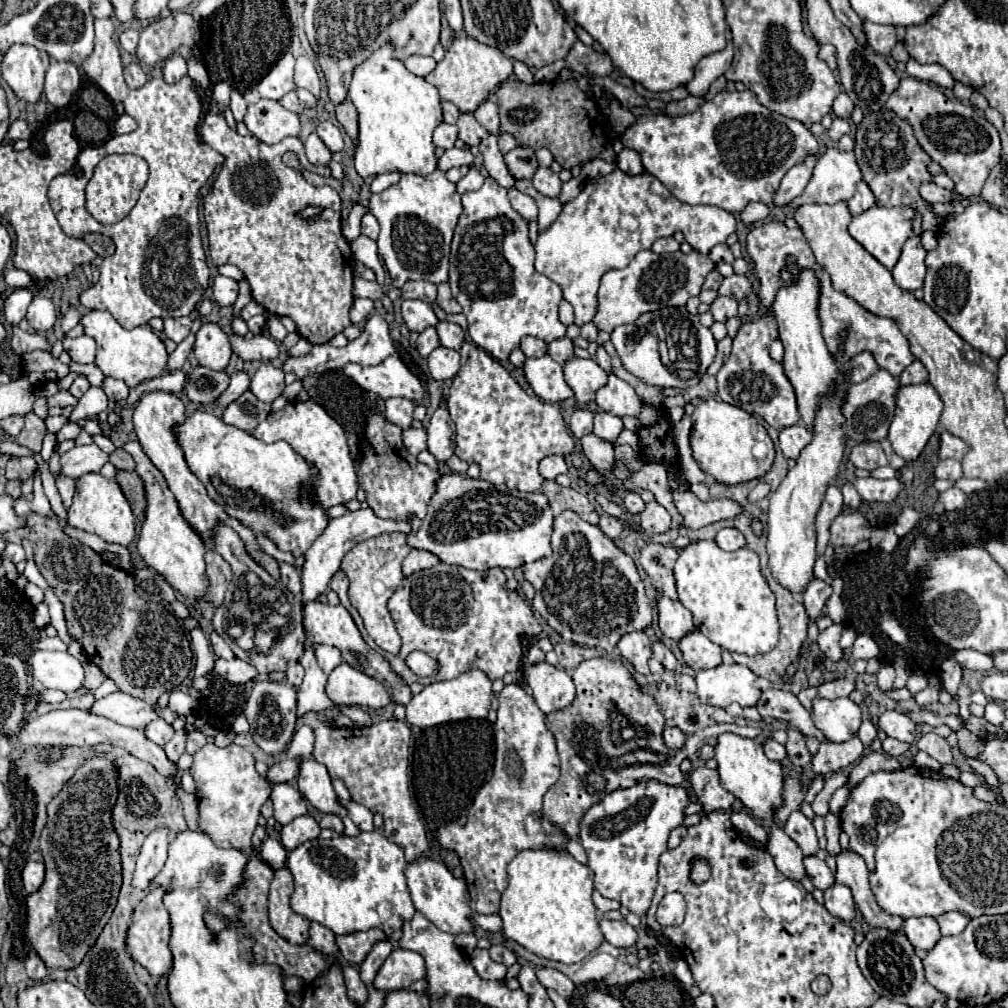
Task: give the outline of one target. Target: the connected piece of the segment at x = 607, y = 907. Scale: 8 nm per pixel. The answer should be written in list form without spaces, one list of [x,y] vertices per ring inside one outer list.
[[[594,891],[594,905],[596,905],[600,911],[612,911],[612,909],[620,909],[620,903],[618,903],[618,901],[606,899],[606,897],[602,897],[598,891]]]

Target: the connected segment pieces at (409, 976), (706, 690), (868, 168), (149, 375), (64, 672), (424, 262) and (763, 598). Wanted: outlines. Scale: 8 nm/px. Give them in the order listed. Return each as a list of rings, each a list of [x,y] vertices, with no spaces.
[[[394,949],[384,965],[380,967],[374,987],[382,991],[392,991],[392,989],[408,989],[414,981],[422,979],[426,975],[426,965],[424,957],[416,951],[410,949]]]
[[[722,663],[714,669],[706,669],[706,671],[696,673],[700,701],[714,705],[714,707],[728,707],[730,703],[738,703],[742,707],[756,705],[760,699],[760,689],[754,685],[754,681],[756,681],[756,675],[744,665],[724,665]]]
[[[886,107],[880,111],[868,111],[856,129],[854,153],[864,181],[876,197],[876,205],[908,205],[922,215],[922,231],[938,229],[944,219],[936,215],[930,203],[920,195],[920,185],[932,181],[932,173],[928,171],[932,159],[916,141],[912,125]]]
[[[90,311],[86,313],[80,323],[84,325],[84,333],[92,335],[98,343],[98,369],[106,377],[122,379],[132,389],[140,383],[148,383],[156,377],[164,377],[170,373],[168,369],[168,351],[158,337],[156,331],[152,331],[148,325],[136,327],[136,329],[124,329],[108,311]]]
[[[36,651],[30,659],[36,667],[32,673],[46,689],[60,689],[72,693],[84,685],[84,667],[70,653]]]
[[[436,169],[430,175],[412,175],[406,173],[402,179],[382,193],[374,193],[368,203],[368,211],[378,219],[380,223],[380,235],[378,235],[378,255],[384,259],[384,267],[392,277],[394,287],[402,287],[408,279],[426,279],[430,283],[444,283],[448,281],[448,255],[450,255],[450,241],[454,227],[458,223],[462,203],[460,195],[456,193],[456,185],[450,183],[444,175],[444,171]]]
[[[714,541],[690,543],[678,555],[674,565],[676,591],[680,603],[692,611],[694,623],[702,635],[726,651],[760,655],[778,643],[776,597],[768,581],[760,573],[758,555],[742,547],[738,551],[722,551]]]

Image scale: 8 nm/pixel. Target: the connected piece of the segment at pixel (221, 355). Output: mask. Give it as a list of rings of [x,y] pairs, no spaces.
[[[202,323],[196,331],[194,355],[200,365],[210,367],[214,371],[224,371],[230,363],[232,347],[228,335],[222,331],[218,323]]]

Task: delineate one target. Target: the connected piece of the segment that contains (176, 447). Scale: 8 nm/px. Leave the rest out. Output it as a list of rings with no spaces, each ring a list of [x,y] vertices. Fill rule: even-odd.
[[[154,391],[154,393],[148,393],[140,399],[140,407],[136,407],[134,411],[134,431],[138,435],[138,441],[140,445],[144,447],[144,453],[150,457],[150,461],[164,473],[164,477],[168,479],[168,487],[172,489],[178,505],[180,505],[180,511],[184,515],[184,519],[200,533],[202,539],[208,539],[208,535],[212,535],[212,519],[224,519],[224,523],[236,527],[238,535],[246,541],[246,543],[254,543],[254,545],[260,545],[262,551],[268,553],[268,537],[264,535],[254,535],[248,527],[244,527],[242,523],[236,523],[234,519],[230,519],[226,515],[226,511],[214,503],[208,493],[204,491],[204,485],[196,479],[196,475],[188,469],[186,461],[184,461],[184,451],[176,439],[176,427],[182,425],[186,419],[186,409],[184,409],[184,403],[172,395],[172,393],[164,393],[164,391]]]

